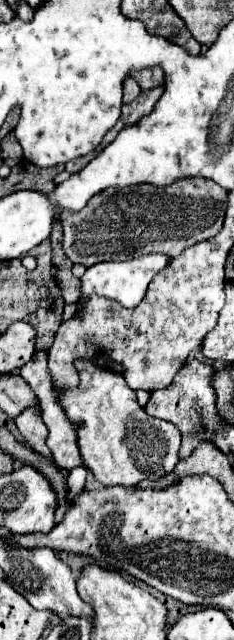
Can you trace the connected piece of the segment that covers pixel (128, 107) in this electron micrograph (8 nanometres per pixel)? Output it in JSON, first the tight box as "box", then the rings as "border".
{"box":[98,86,164,150],"border":[[[158,86],[158,88],[154,88],[154,90],[144,90],[144,92],[140,92],[140,96],[138,96],[136,100],[132,100],[130,104],[124,104],[124,106],[122,106],[120,120],[118,120],[116,126],[106,134],[106,138],[102,140],[102,144],[100,144],[98,150],[102,150],[104,146],[108,146],[122,128],[134,126],[134,124],[140,122],[140,118],[148,116],[148,114],[154,110],[154,104],[158,102],[158,98],[162,96],[162,92],[164,92],[164,86]]]}

